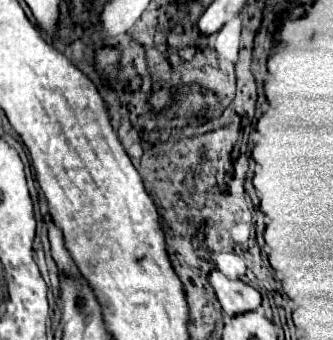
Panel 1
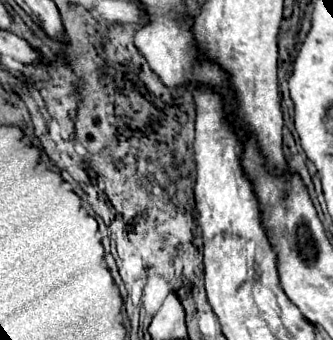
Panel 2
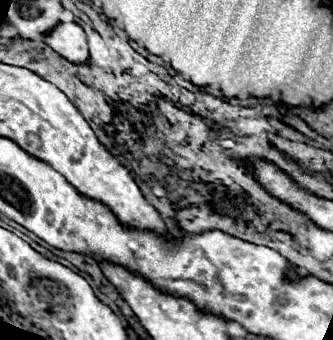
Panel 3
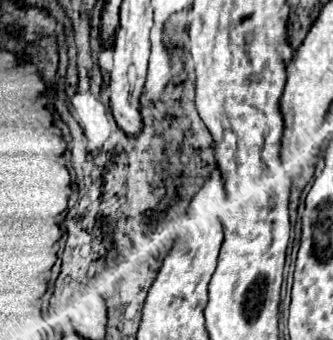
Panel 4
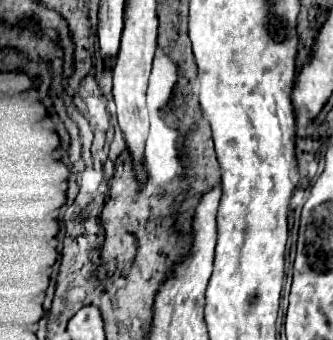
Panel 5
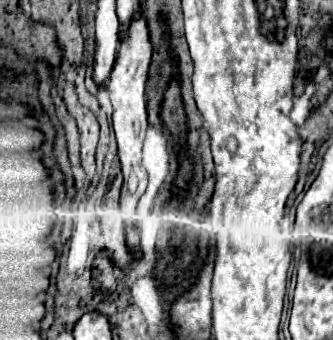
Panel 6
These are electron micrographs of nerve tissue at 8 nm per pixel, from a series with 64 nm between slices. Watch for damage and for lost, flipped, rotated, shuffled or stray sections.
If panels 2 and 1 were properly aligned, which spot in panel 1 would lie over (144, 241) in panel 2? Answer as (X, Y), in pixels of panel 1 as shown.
(221, 220)

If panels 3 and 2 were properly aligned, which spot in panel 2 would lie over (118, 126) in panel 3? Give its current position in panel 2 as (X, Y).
(180, 234)

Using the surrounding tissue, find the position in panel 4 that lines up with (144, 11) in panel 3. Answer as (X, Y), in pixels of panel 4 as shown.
(26, 258)

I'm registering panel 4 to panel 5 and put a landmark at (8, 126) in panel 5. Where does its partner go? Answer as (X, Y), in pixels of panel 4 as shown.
(4, 129)

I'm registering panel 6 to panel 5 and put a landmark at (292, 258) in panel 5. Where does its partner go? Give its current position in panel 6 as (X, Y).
(296, 257)

